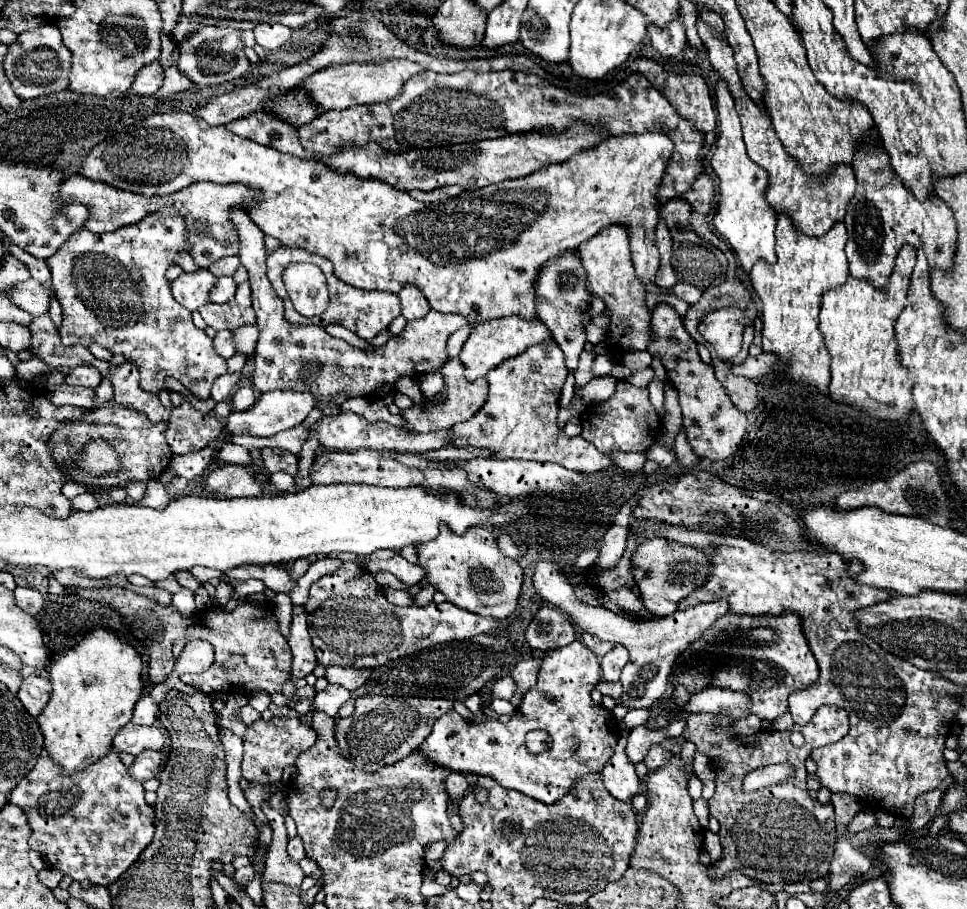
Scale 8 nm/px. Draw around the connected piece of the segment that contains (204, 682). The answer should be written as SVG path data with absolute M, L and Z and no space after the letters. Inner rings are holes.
M70 588L76 596L106 602L110 606L116 606L120 614L124 616L124 624L136 634L144 646L148 646L150 654L150 680L162 682L166 676L174 670L176 658L182 654L184 646L192 640L208 640L214 648L214 664L202 672L202 674L184 674L180 680L188 686L194 686L196 690L204 694L222 692L222 694L250 694L264 690L268 694L282 692L284 682L290 678L290 666L292 666L292 654L290 646L286 644L286 638L278 630L278 622L274 614L268 608L254 608L250 604L236 606L232 612L224 610L204 610L198 612L192 618L180 618L176 608L160 606L152 598L138 596L128 588L98 588L98 590L82 590L82 588Z

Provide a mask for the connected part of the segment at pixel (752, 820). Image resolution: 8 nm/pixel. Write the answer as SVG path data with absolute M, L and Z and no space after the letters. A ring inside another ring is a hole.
M820 706L814 718L806 726L794 726L792 730L760 730L752 736L732 736L726 732L714 732L714 730L728 730L732 724L724 714L692 714L686 722L684 738L694 742L702 754L706 754L712 762L716 762L716 794L708 800L710 816L718 818L720 822L720 840L722 840L722 856L714 864L708 866L710 878L726 878L726 874L740 870L748 878L764 884L792 884L792 882L812 882L816 878L822 878L830 870L830 858L832 848L836 842L836 824L834 824L834 806L822 804L818 800L812 800L806 788L806 758L816 746L826 746L832 742L838 742L846 736L846 730L850 726L846 718L846 710L838 706ZM792 732L806 734L804 746L794 746L790 742ZM790 762L796 766L796 776L784 784L768 786L764 790L756 790L752 794L742 792L742 778L752 772L754 768L768 766L768 764L780 764Z

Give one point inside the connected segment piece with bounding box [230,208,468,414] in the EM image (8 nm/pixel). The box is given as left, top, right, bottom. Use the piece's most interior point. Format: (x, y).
(289, 356)

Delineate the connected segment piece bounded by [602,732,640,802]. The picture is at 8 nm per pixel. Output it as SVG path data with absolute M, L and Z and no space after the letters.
M622 732L610 762L602 770L602 778L608 792L622 802L630 802L640 792L640 778L634 770L634 764L624 754L626 740L628 740L628 732Z

